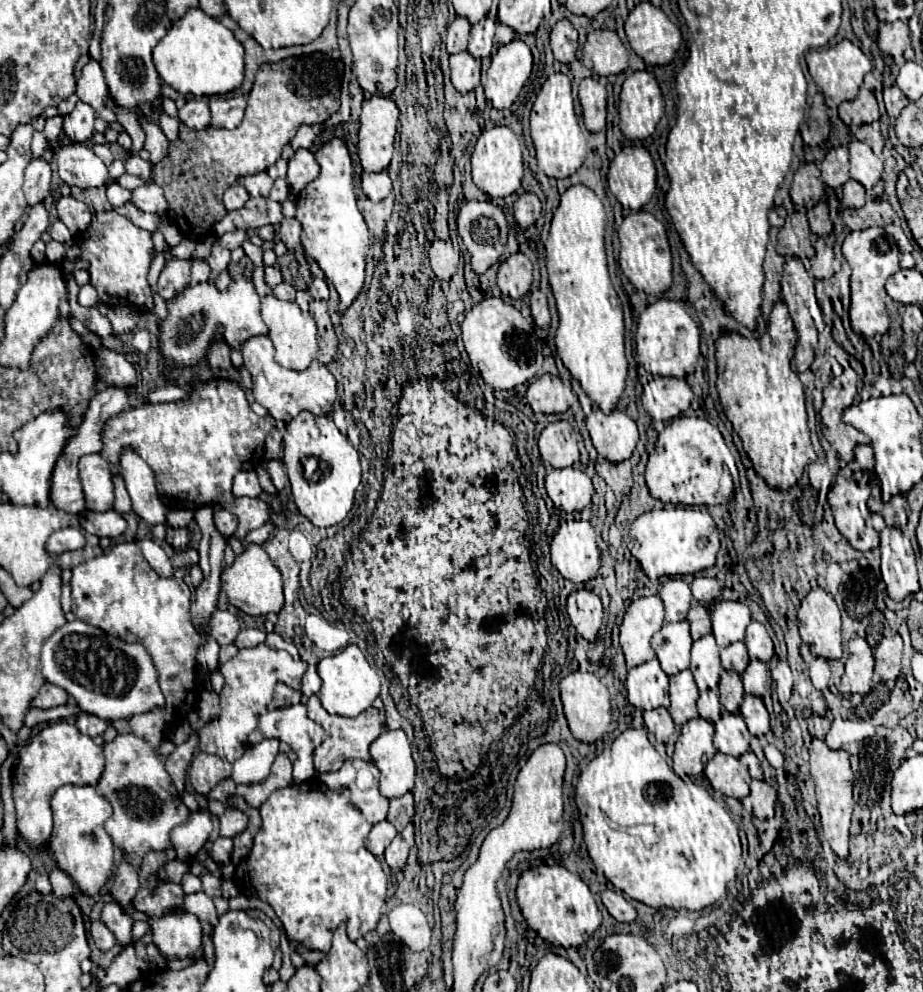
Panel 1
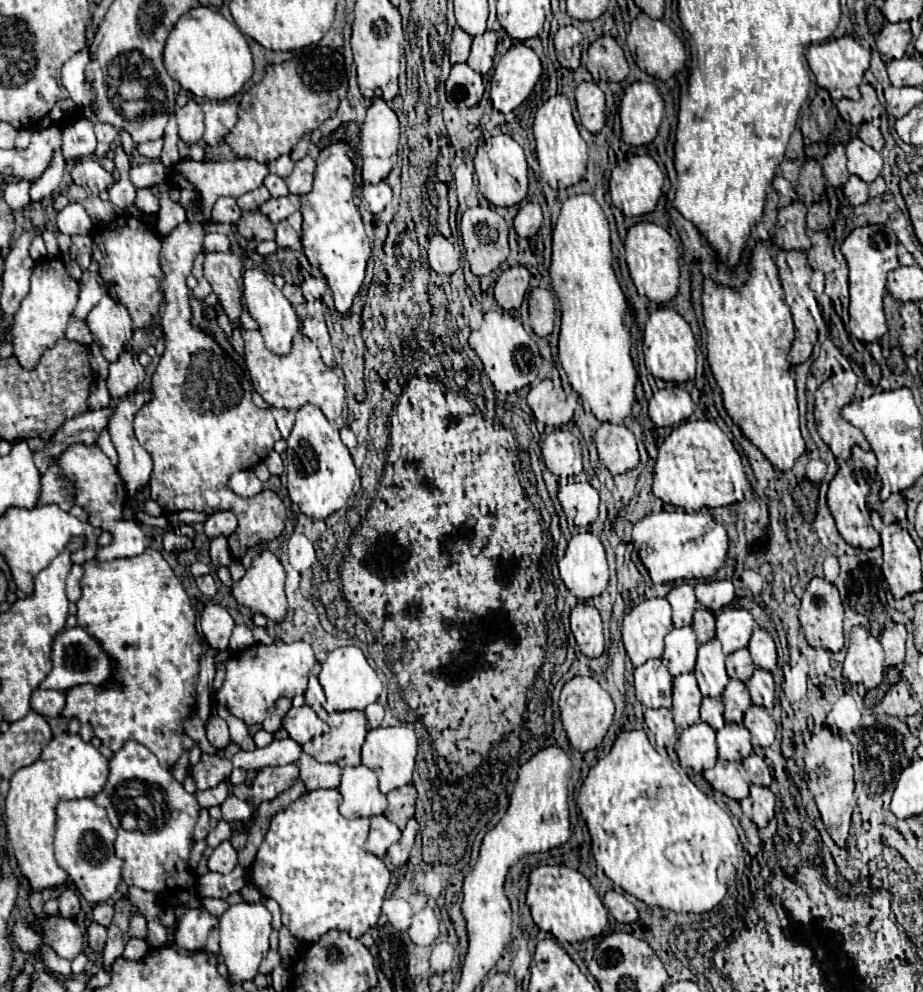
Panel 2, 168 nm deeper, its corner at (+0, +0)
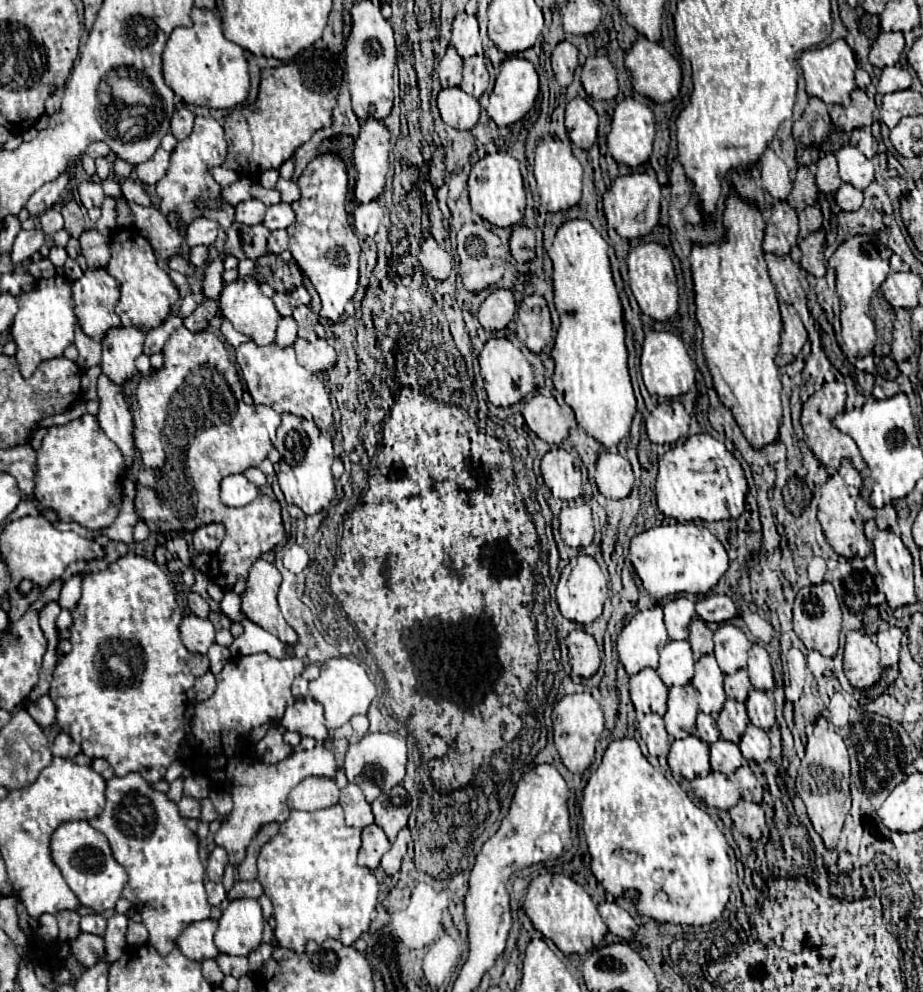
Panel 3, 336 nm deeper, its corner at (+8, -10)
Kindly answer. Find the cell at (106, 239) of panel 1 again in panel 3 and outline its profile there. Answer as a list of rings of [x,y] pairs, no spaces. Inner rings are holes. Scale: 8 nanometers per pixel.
[[[119,229],[111,237],[111,259],[107,263],[107,273],[121,283],[121,299],[117,303],[117,315],[123,327],[139,327],[147,333],[159,327],[169,315],[171,307],[179,301],[179,291],[171,283],[165,267],[161,267],[153,255],[151,245],[137,231]]]

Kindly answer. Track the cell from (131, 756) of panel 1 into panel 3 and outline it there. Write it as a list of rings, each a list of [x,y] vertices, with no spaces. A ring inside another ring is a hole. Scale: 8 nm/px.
[[[127,773],[123,777],[111,777],[107,781],[105,791],[107,803],[103,811],[91,819],[91,827],[105,833],[109,839],[115,861],[125,867],[129,881],[123,889],[123,897],[133,903],[133,907],[141,913],[143,925],[149,931],[149,945],[159,951],[159,955],[167,955],[179,937],[179,933],[193,921],[203,921],[209,917],[211,905],[207,903],[205,887],[203,887],[203,865],[197,851],[197,835],[187,827],[187,819],[179,815],[177,805],[161,791],[153,789],[153,785],[143,779],[139,773]]]

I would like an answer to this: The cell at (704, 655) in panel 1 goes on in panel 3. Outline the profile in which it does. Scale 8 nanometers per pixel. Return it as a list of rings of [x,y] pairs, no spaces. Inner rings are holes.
[[[706,654],[695,663],[691,685],[697,689],[699,709],[707,715],[717,715],[725,703],[723,671],[713,654]]]

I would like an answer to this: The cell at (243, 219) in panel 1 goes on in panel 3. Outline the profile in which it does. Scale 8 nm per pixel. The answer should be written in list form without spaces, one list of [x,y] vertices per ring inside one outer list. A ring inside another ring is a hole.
[[[277,203],[271,205],[267,215],[265,215],[265,227],[275,231],[275,229],[287,229],[295,221],[295,213],[289,203]]]

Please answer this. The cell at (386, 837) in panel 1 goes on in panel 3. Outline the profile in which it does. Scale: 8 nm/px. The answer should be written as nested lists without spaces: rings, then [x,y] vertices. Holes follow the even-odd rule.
[[[367,825],[363,829],[363,845],[359,849],[359,865],[361,867],[369,867],[375,869],[383,857],[383,853],[387,853],[391,847],[389,839],[385,837],[383,829],[373,825]]]

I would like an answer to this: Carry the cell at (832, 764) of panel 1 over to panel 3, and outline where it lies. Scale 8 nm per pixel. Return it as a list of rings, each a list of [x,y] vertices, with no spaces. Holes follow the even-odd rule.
[[[819,717],[815,723],[815,731],[811,733],[805,756],[796,779],[796,791],[807,807],[807,815],[811,819],[815,831],[821,835],[827,849],[835,849],[841,829],[843,829],[845,815],[851,809],[851,795],[849,795],[849,755],[841,735],[829,729],[829,721]]]

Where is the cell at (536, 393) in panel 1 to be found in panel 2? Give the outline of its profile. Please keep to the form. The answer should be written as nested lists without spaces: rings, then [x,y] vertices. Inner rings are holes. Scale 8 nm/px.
[[[543,379],[539,385],[535,385],[527,395],[527,403],[535,419],[547,427],[561,427],[573,419],[573,409],[567,403],[565,391],[555,387],[551,379]]]

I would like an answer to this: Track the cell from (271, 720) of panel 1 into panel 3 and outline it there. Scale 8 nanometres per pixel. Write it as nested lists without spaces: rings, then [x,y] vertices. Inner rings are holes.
[[[313,699],[295,701],[291,707],[287,707],[283,715],[283,727],[287,731],[299,733],[301,737],[313,737],[315,741],[325,741],[329,735],[325,727],[323,707]]]

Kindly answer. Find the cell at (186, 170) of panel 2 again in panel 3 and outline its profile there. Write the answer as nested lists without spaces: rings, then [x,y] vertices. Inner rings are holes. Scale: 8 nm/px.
[[[187,107],[175,111],[175,115],[171,117],[171,135],[177,141],[183,141],[191,131],[193,131],[193,113]]]

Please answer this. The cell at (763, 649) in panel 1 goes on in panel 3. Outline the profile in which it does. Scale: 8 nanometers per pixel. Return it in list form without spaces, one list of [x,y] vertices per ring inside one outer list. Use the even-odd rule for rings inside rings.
[[[757,643],[749,649],[747,671],[749,671],[749,679],[751,679],[751,683],[753,683],[755,689],[771,691],[771,689],[775,687],[773,671],[771,671],[771,661],[769,661],[769,653],[767,653],[761,645],[757,645]]]

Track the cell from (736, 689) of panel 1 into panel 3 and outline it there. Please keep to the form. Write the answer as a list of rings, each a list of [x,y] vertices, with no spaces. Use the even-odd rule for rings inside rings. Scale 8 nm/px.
[[[727,699],[719,713],[719,719],[717,719],[721,737],[727,741],[733,741],[733,743],[739,743],[747,723],[749,723],[749,719],[747,719],[747,711],[745,711],[745,703]]]

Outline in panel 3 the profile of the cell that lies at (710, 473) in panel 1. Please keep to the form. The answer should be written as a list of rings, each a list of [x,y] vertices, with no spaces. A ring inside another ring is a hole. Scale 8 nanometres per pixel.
[[[699,433],[691,435],[685,443],[671,447],[659,459],[655,495],[659,511],[677,521],[735,519],[745,509],[747,481],[739,461],[727,453],[725,445],[709,433]]]

